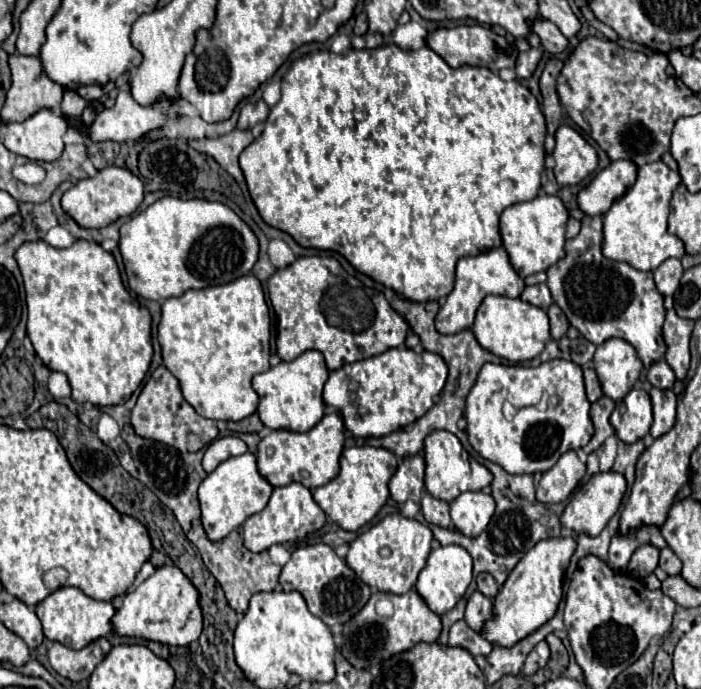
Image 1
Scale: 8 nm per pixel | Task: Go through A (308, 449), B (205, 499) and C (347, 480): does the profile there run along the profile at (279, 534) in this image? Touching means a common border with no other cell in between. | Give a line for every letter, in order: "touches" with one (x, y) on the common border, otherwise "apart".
A: touches (295, 481)
B: touches (258, 511)
C: touches (319, 506)

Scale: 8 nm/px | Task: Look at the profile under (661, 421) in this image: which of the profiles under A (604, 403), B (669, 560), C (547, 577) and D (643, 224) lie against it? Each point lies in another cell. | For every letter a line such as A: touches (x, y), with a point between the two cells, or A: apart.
A: apart
B: apart
C: apart
D: apart

